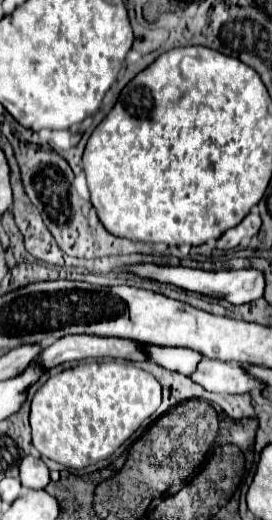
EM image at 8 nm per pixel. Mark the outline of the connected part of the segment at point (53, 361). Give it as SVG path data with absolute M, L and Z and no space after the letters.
M68 336L60 338L54 344L46 346L34 362L44 370L52 370L64 362L76 362L86 358L112 358L112 360L144 360L140 354L140 344L122 338L104 338L104 336Z

